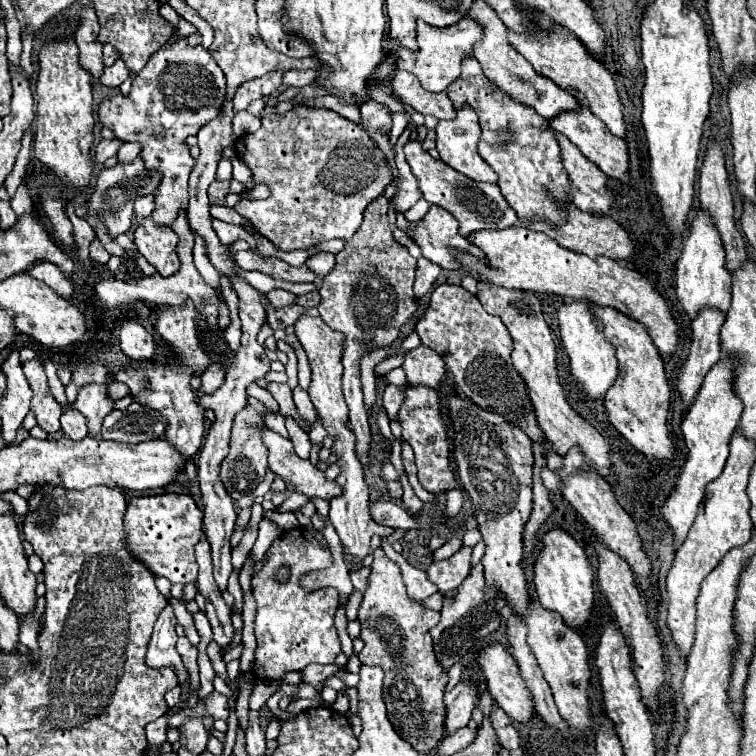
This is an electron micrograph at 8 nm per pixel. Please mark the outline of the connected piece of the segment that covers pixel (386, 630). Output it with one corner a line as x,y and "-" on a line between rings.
382,548
370,550
374,562
370,564
368,586
358,610
362,622
364,648
358,654
362,664
380,666
384,670
384,702
388,718
396,732
408,740
418,754
428,754
436,748
444,730
444,686
448,682
446,670
436,662
432,638
428,630
440,620
440,612
422,608
406,596
406,584
400,568
384,554

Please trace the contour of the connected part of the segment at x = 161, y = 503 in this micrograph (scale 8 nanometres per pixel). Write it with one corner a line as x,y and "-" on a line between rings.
154,494
136,496
128,502
124,514
124,532
128,552
142,560
154,576
164,576
170,582
188,584
198,576
194,546
202,534
202,510
188,494

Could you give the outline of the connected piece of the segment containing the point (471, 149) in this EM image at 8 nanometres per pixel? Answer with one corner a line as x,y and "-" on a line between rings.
464,104
464,108
456,110
454,120
440,120
436,124
436,150
440,152
440,158
452,166
454,170
466,174
472,180
484,180
484,182
496,182
496,172
484,164
484,160
478,154
478,140
480,140
480,126
478,126
478,116

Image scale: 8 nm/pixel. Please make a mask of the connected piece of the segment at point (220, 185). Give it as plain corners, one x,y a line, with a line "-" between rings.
214,180
208,188
208,198
212,204
224,204
224,196
228,194
228,182

